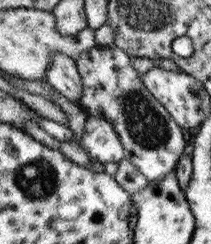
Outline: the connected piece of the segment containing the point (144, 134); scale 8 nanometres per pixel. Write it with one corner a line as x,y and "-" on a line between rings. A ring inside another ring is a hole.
96,45
78,57
76,66
84,87
79,106
88,116
104,119
116,129
125,150
124,157
149,181
161,181
175,170
185,153
182,127
145,87
131,57
114,45

